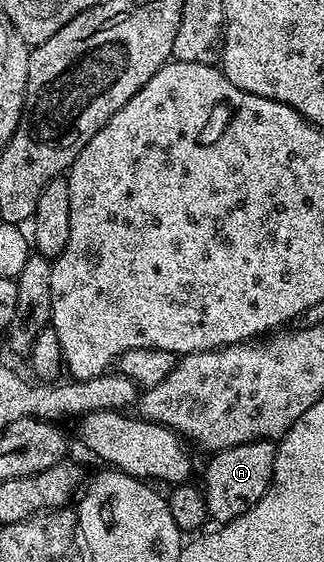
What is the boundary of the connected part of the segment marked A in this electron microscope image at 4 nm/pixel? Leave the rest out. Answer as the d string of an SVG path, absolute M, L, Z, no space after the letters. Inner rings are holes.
M254 440L241 446L222 448L210 457L203 472L203 497L207 503L207 515L216 525L228 524L245 510L252 508L265 494L273 478L273 462L276 445L269 440Z

